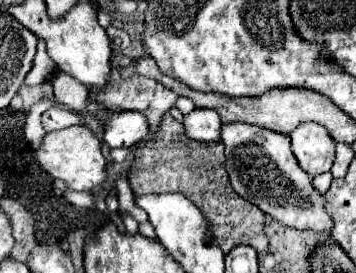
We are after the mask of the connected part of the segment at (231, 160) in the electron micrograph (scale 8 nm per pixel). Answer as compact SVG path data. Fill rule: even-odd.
M232 122L222 126L222 144L226 146L224 166L230 184L242 198L288 228L324 236L332 234L334 220L326 212L326 196L312 186L312 176L302 172L298 160L292 156L290 136L252 124Z

